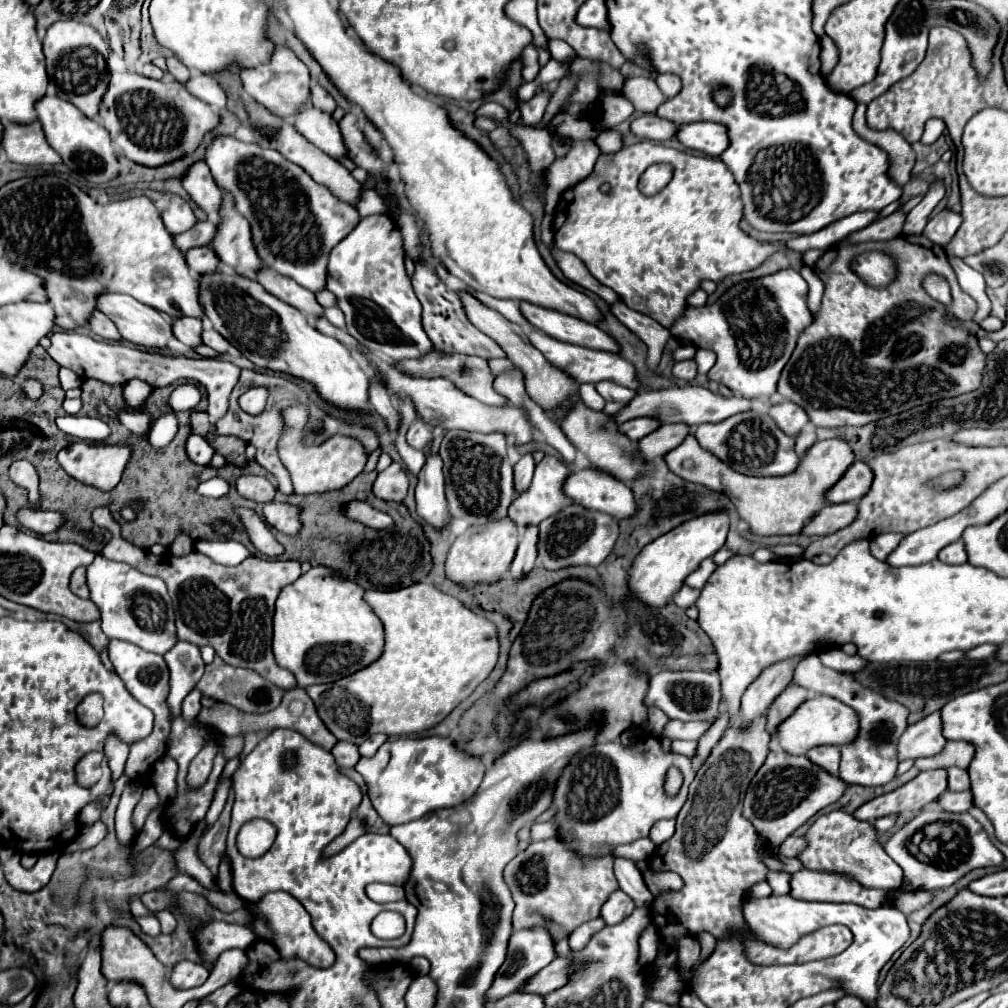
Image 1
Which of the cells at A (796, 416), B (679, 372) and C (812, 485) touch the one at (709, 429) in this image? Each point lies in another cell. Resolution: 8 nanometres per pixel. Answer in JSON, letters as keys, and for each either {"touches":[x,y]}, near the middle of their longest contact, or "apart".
{"A":{"touches":[779,428]},"B":"apart","C":{"touches":[738,471]}}

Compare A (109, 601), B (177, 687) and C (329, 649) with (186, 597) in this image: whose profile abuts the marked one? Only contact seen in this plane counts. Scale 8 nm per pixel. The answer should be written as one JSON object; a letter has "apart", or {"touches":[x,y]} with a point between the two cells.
{"A":{"touches":[149,575]},"B":{"touches":[189,641]},"C":{"touches":[272,633]}}

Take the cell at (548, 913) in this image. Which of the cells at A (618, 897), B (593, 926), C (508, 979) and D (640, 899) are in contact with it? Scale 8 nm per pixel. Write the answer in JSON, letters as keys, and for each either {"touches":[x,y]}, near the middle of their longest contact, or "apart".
{"A":{"touches":[604,900]},"B":{"touches":[575,928]},"C":{"touches":[544,928]},"D":{"touches":[613,873]}}

